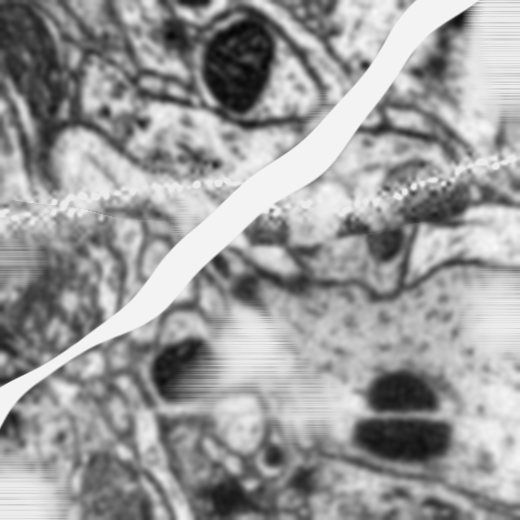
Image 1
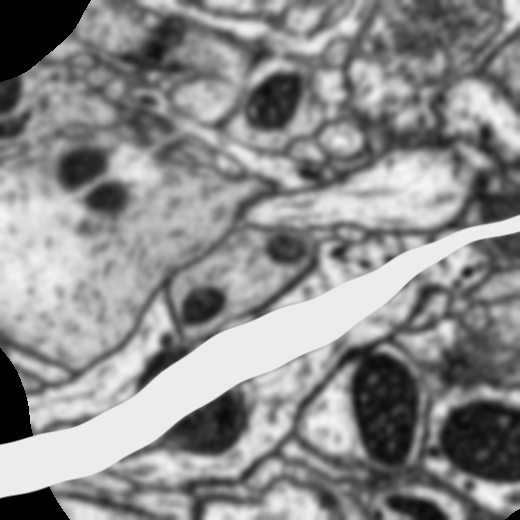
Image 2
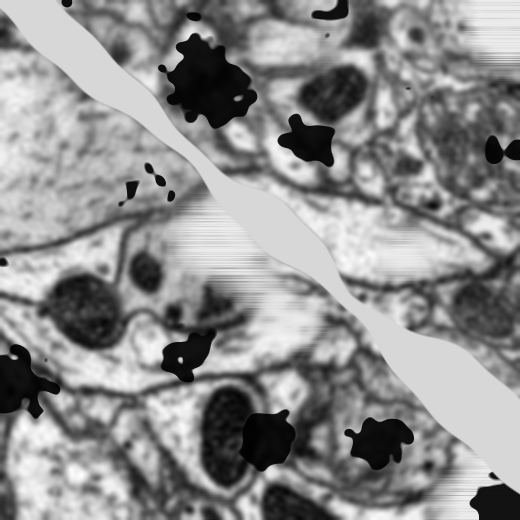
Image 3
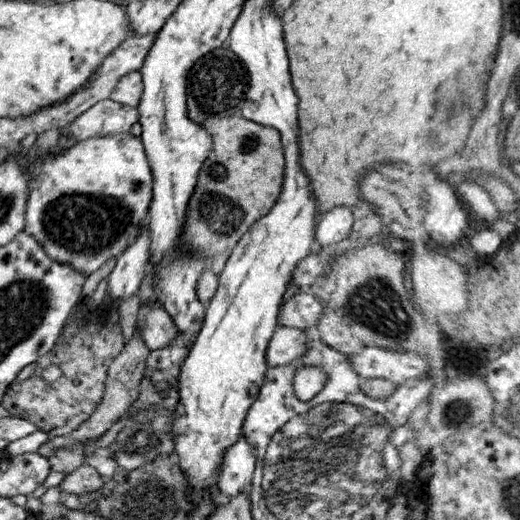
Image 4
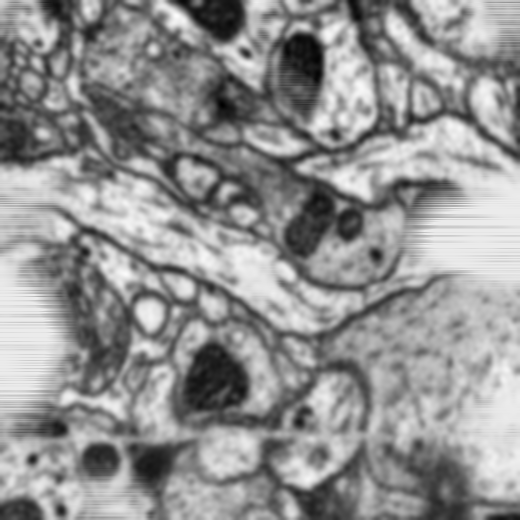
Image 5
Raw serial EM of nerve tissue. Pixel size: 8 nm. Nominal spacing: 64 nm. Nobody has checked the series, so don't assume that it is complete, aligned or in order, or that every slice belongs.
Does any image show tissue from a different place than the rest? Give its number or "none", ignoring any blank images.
none

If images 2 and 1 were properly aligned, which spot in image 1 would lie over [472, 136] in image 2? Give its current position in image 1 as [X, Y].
[18, 160]

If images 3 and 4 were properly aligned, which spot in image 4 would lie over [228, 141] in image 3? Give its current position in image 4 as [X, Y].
[336, 223]

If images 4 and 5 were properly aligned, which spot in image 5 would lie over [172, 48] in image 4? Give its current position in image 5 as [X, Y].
[473, 159]

